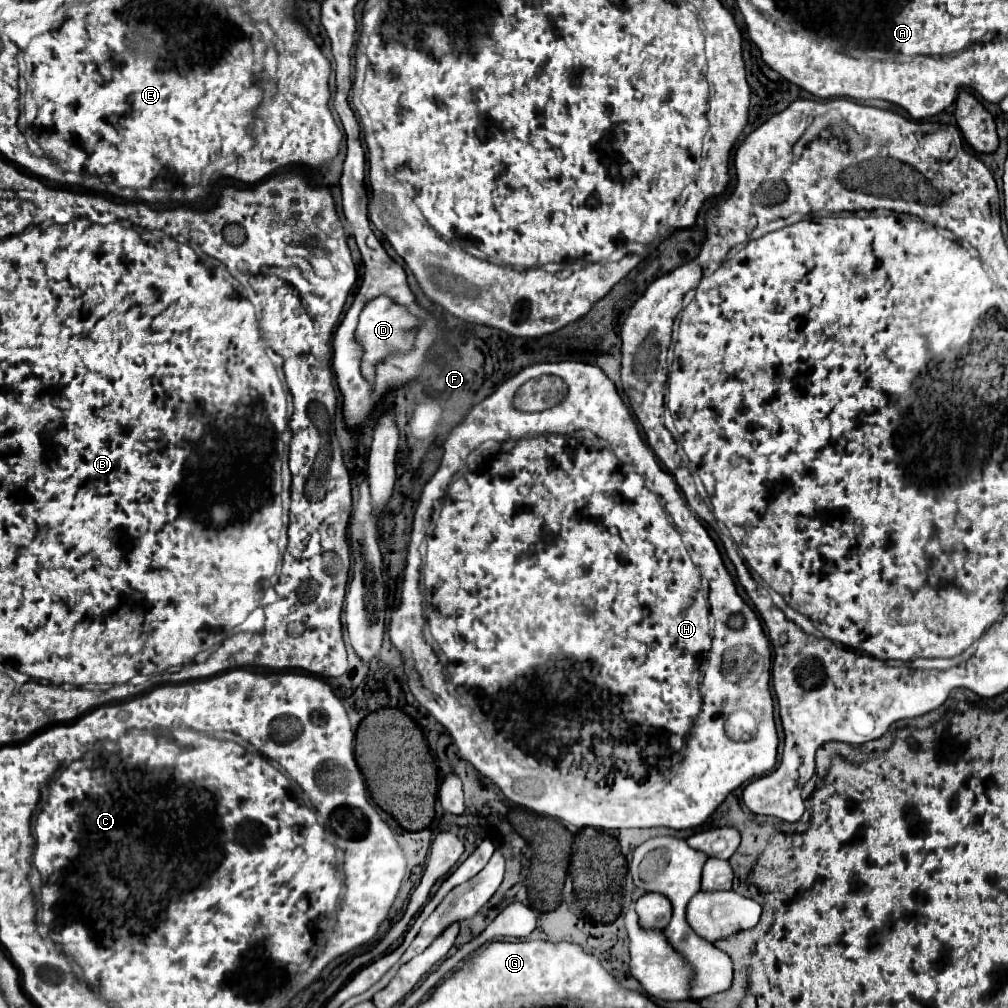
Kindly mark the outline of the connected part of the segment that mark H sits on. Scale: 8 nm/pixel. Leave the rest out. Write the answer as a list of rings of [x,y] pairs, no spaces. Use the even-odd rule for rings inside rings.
[[[579,361],[529,365],[529,367],[521,369],[519,375],[515,375],[515,377],[507,379],[503,385],[499,385],[499,389],[495,393],[491,393],[491,397],[485,397],[479,405],[475,405],[465,415],[465,419],[457,427],[451,429],[451,433],[447,435],[447,441],[445,441],[441,465],[435,471],[435,475],[427,481],[425,489],[419,497],[419,503],[415,507],[413,531],[411,531],[411,541],[407,547],[407,565],[405,565],[403,581],[401,581],[401,603],[397,607],[393,607],[393,611],[391,611],[389,639],[403,657],[403,667],[405,667],[407,685],[409,685],[411,693],[415,695],[419,705],[425,707],[429,711],[429,715],[433,715],[447,729],[448,735],[453,739],[453,743],[458,749],[459,757],[469,761],[483,777],[489,777],[503,791],[505,797],[509,795],[507,799],[511,803],[523,805],[525,809],[531,809],[541,816],[557,819],[563,824],[571,824],[575,827],[603,827],[603,829],[621,829],[621,827],[691,829],[691,827],[701,825],[725,801],[725,797],[733,789],[737,789],[739,785],[743,785],[755,777],[769,773],[776,763],[779,739],[775,721],[773,721],[772,691],[769,691],[772,652],[769,639],[763,633],[761,621],[753,613],[753,609],[737,595],[733,577],[725,569],[715,541],[709,537],[705,527],[695,519],[693,511],[689,511],[675,479],[661,467],[655,453],[643,441],[643,437],[637,429],[637,423],[633,421],[629,409],[621,401],[615,385],[609,381],[609,377],[597,365],[587,365],[587,363],[579,363]],[[541,375],[559,375],[567,383],[567,389],[569,389],[565,399],[557,407],[539,411],[539,413],[521,413],[521,411],[513,409],[511,401],[513,401],[515,391],[531,377],[541,377]],[[575,431],[577,433],[591,431],[595,437],[593,439],[579,437],[577,439],[579,441],[577,457],[571,457],[567,453],[569,443],[571,443],[569,437]],[[432,513],[435,529],[433,529],[433,535],[427,537],[427,557],[425,557],[424,563],[419,547],[425,542],[426,538],[424,537],[427,535]],[[733,613],[741,613],[745,617],[745,625],[741,629],[731,629],[727,625],[727,619]],[[435,649],[437,649],[437,653],[445,655],[447,663],[442,662],[440,656],[435,657]],[[439,663],[445,666],[450,695],[447,693],[443,667]],[[735,709],[747,709],[757,719],[757,733],[753,739],[731,741],[725,735],[723,723]],[[653,733],[669,733],[670,737],[661,743],[653,743],[653,739],[655,739]],[[505,737],[527,737],[527,749],[523,751],[512,740]],[[686,742],[685,759],[679,765],[679,763],[675,763],[677,753],[683,747],[686,748]],[[563,757],[573,759],[573,761],[601,759],[599,761],[601,765],[595,765],[597,767],[595,771],[599,773],[595,777],[601,777],[603,784],[587,783],[583,774],[574,774],[574,765]]]

